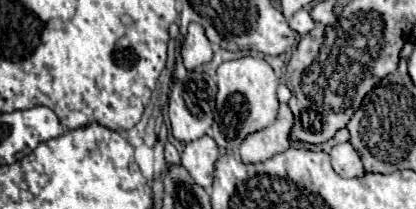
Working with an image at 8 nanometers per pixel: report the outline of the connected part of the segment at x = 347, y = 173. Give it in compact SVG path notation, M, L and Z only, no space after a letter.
M350 142L332 147L330 159L332 167L334 167L342 177L360 177L360 175L364 175L362 161L360 161L356 149L350 145Z

